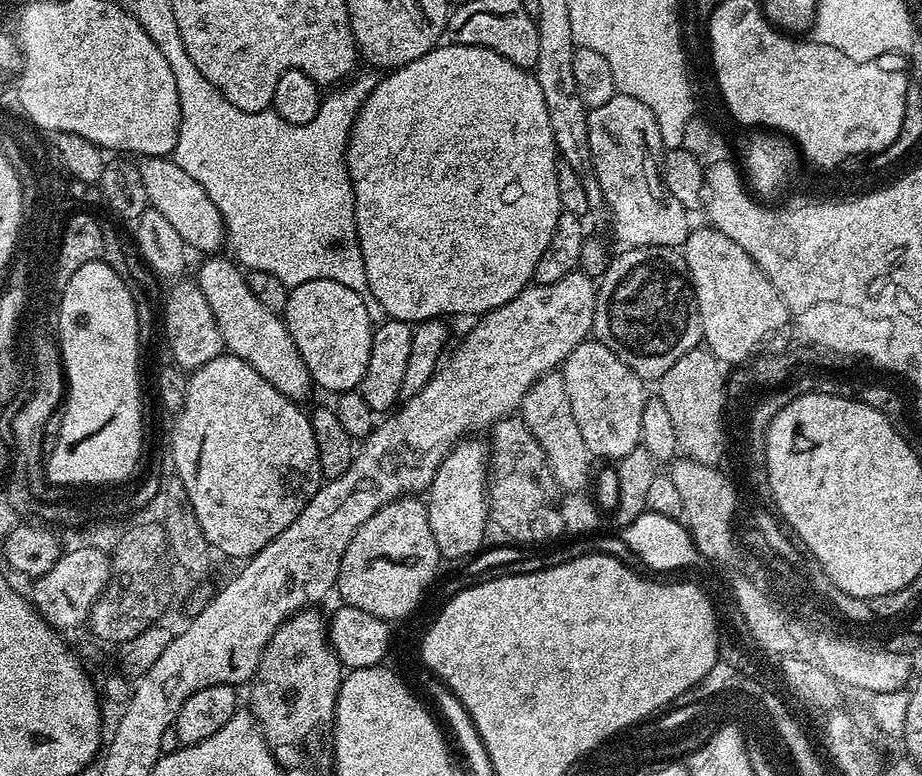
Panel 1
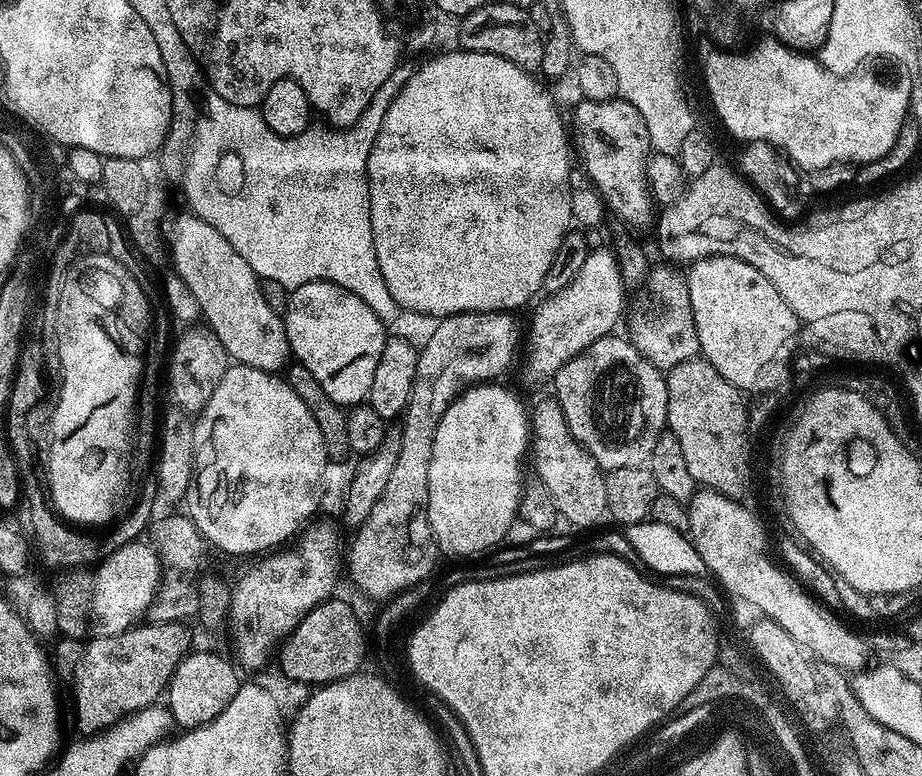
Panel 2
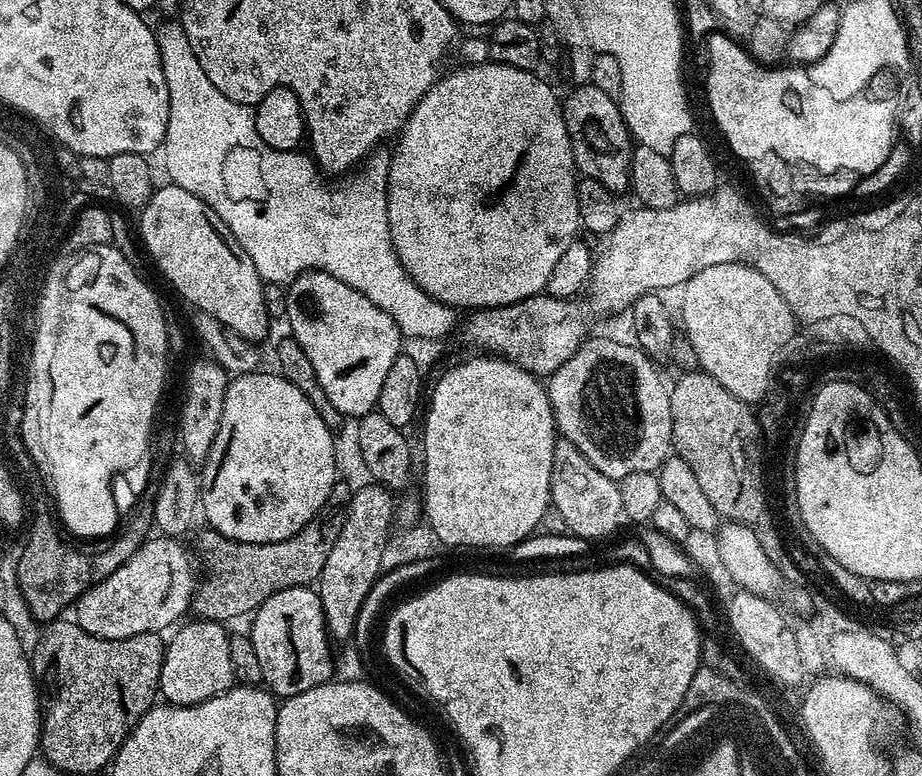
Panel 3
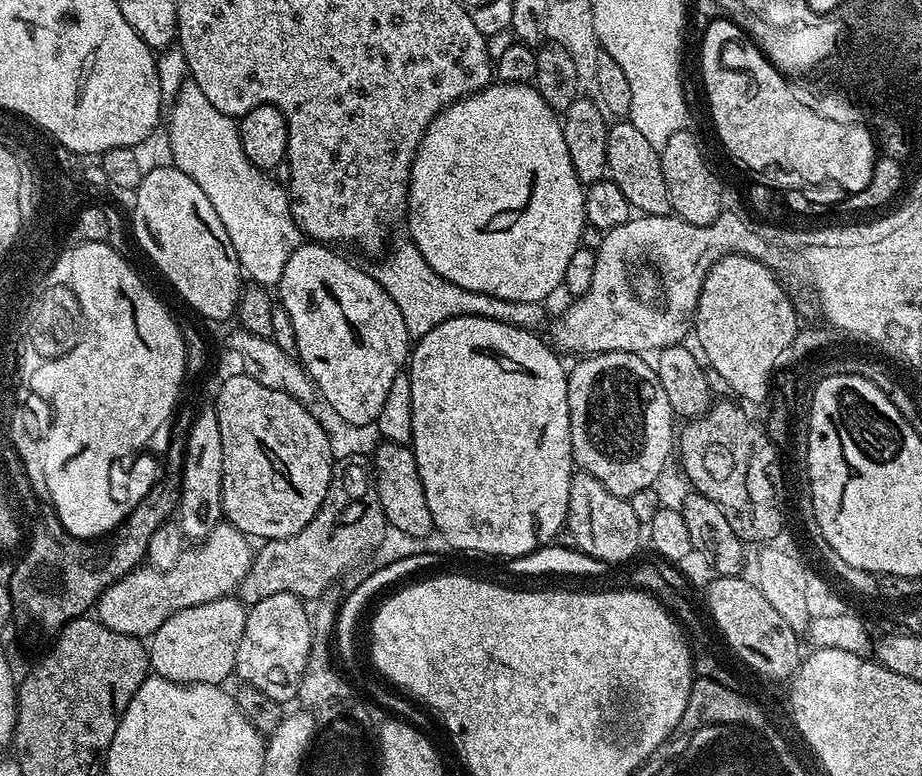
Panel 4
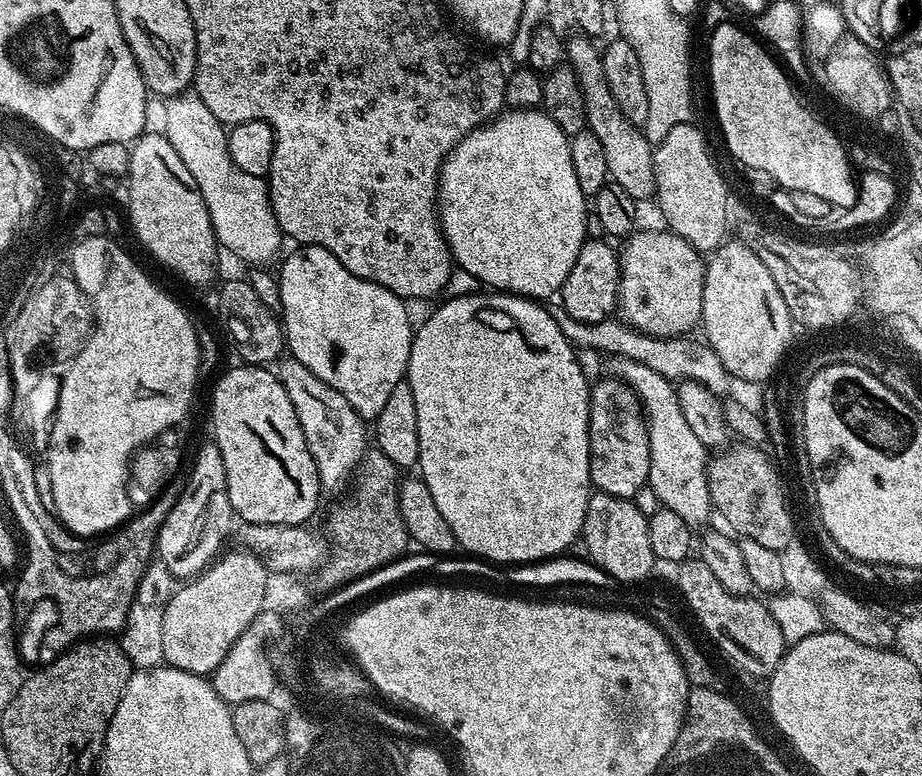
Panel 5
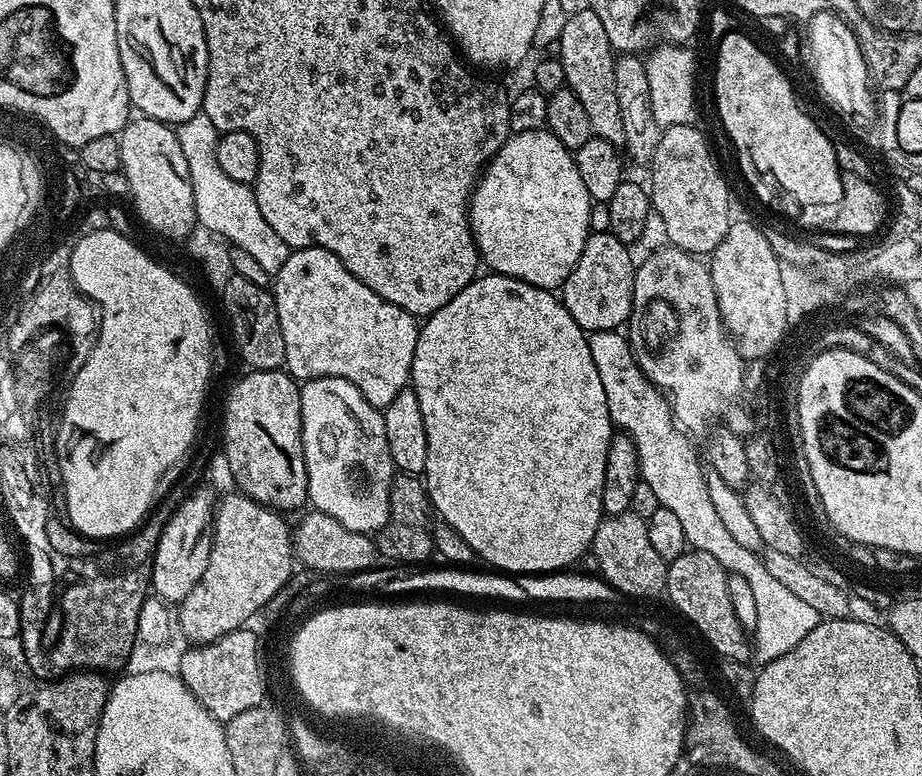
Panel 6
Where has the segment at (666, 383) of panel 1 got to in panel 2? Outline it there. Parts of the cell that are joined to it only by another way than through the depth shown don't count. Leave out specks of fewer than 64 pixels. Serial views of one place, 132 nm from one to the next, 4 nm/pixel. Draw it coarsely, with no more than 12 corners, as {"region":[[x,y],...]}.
{"region":[[710,361],[667,369],[667,431],[697,485],[738,492],[747,411]]}

